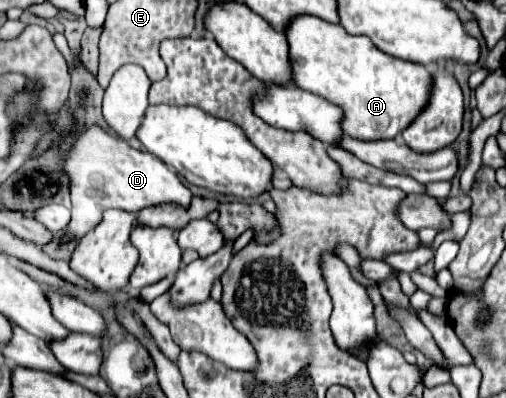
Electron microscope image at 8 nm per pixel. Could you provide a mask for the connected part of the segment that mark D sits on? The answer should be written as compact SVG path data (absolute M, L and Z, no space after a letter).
M67 102L49 116L49 130L39 138L35 150L31 152L31 158L39 158L49 146L61 142L65 134L73 134L71 150L65 154L63 162L63 172L69 178L73 204L73 218L67 226L67 234L71 238L81 238L91 228L95 228L101 222L103 210L109 208L137 214L147 206L157 206L163 202L177 202L181 206L189 206L193 194L181 184L179 176L165 162L161 162L149 152L131 148L123 138L111 136L101 126L89 126L79 132Z

